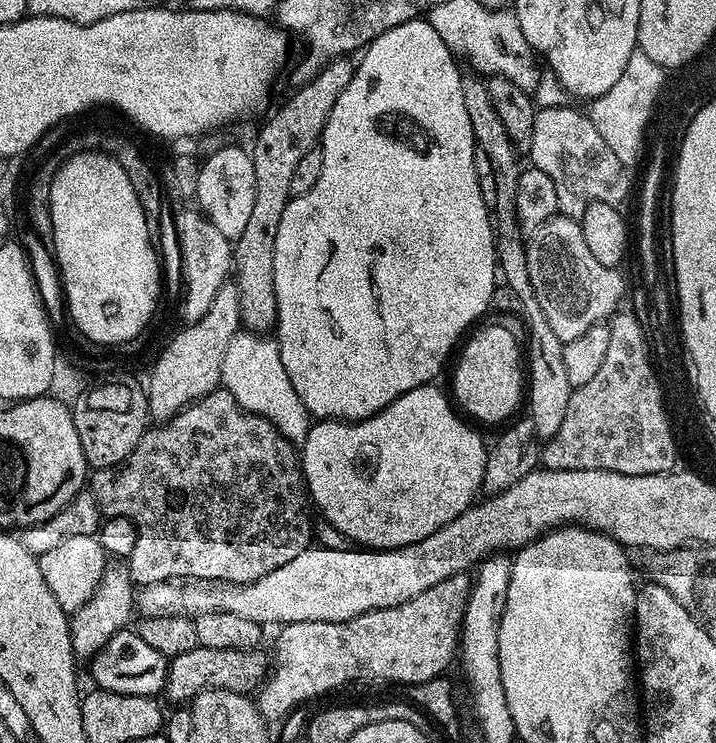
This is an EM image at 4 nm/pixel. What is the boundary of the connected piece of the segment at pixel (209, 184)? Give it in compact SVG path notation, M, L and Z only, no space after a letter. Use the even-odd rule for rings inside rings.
M227 146L210 153L200 164L196 179L195 203L204 217L218 229L227 240L233 242L242 234L242 229L250 219L254 206L254 162L251 151Z

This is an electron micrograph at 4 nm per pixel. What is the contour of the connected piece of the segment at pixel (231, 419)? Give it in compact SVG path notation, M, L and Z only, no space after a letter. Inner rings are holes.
M223 386L215 388L201 400L188 404L174 418L163 421L159 426L149 427L138 442L138 446L134 446L132 453L122 463L109 468L95 469L90 476L90 491L94 494L100 511L105 517L121 516L136 527L136 548L126 558L128 573L133 585L136 586L176 582L181 578L191 578L196 582L249 584L270 574L270 570L278 570L278 566L286 566L286 562L298 558L298 554L302 554L302 550L310 546L311 540L308 540L312 536L312 524L308 521L310 504L306 499L305 485L302 483L297 447L266 418L256 416L242 406L238 406L234 394L227 392Z

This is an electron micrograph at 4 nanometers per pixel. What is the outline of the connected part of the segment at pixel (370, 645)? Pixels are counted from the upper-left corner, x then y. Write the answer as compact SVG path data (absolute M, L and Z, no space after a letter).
M461 574L446 578L438 586L430 586L402 606L392 606L350 618L346 622L294 622L283 625L276 636L276 649L270 652L270 671L255 697L256 707L265 721L280 720L295 704L332 692L351 680L389 680L392 684L407 686L421 684L435 676L444 676L447 668L457 659L460 634L464 619L464 607L468 605L468 593L472 580Z

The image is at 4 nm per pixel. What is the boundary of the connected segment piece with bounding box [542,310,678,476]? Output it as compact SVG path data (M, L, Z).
M617 311L608 324L610 346L606 349L606 358L598 374L594 374L586 386L573 388L570 406L566 406L566 415L562 418L562 426L558 426L558 434L543 441L543 467L550 470L610 470L631 476L670 472L677 467L677 445L674 438L669 437L660 397L652 379L656 368L653 362L648 361L650 344L646 339L645 325L640 316L638 318L634 313L624 311Z

